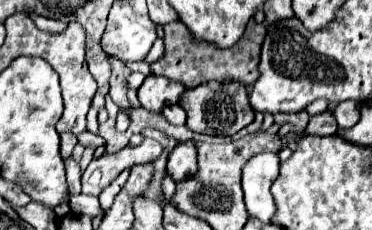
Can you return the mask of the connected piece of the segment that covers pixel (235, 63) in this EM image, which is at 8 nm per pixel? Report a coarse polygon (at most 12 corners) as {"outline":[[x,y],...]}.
{"outline":[[250,20],[236,46],[164,26],[156,76],[196,88],[210,80],[252,86],[266,26]]}

